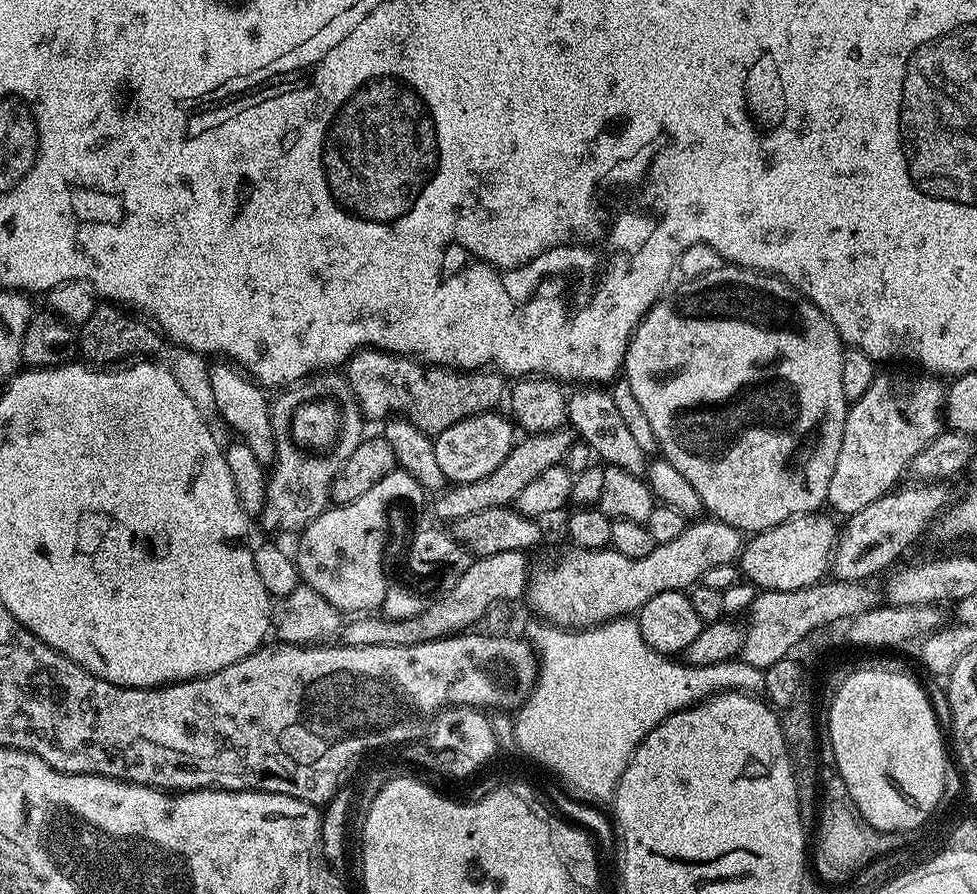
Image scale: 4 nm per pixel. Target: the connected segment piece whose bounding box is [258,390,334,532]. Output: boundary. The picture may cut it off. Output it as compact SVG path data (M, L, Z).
M288 392L280 400L280 412L273 415L272 428L276 432L276 460L270 465L268 489L264 499L264 509L258 514L258 520L266 531L272 532L279 524L288 528L303 529L316 515L323 512L330 504L330 485L334 475L334 464L328 460L319 460L319 455L309 454L297 444L294 438L294 422L292 416L298 414L302 403L298 398Z

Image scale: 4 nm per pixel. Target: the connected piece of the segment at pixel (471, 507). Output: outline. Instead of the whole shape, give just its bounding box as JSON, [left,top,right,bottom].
[436,426,577,522]

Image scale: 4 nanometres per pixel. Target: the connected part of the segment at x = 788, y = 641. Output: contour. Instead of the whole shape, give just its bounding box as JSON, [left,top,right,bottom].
[739,579,878,670]

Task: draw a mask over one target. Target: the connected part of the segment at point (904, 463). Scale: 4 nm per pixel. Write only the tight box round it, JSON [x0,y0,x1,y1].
[827,372,945,518]

